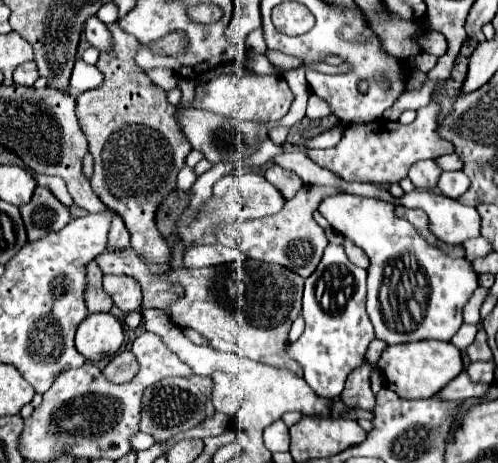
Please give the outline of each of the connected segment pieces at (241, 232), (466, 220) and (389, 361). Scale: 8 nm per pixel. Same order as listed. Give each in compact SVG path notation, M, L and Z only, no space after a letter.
M303 185L299 189L299 195L295 199L287 201L285 207L271 217L249 221L249 223L235 223L233 227L225 227L223 233L217 235L217 241L227 247L235 247L243 251L251 259L267 261L267 263L277 263L283 265L291 271L295 271L301 277L309 277L315 267L321 261L323 249L327 247L327 237L325 231L315 223L313 211L319 205L319 199L325 195L339 193L335 187L315 187L315 185Z
M411 191L401 199L403 207L419 207L429 215L429 229L447 243L463 243L481 235L481 217L475 207L461 205L445 195L429 191Z
M417 341L417 343L399 343L389 345L377 367L385 375L385 385L403 399L429 399L439 393L449 381L453 381L463 371L463 355L455 345L445 341Z

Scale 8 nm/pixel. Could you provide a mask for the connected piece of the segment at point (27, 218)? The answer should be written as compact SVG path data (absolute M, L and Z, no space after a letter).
M37 187L33 199L19 211L25 223L27 239L31 241L45 237L51 231L63 229L71 221L69 209L61 205L45 187Z

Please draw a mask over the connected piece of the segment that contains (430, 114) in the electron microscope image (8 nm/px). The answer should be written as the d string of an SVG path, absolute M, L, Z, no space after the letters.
M431 101L427 107L417 109L417 119L411 125L401 125L397 121L387 121L387 119L347 125L341 141L335 147L323 151L307 151L307 157L317 165L333 171L345 181L375 183L375 185L399 183L401 179L407 177L407 171L413 163L453 153L453 145L437 135L437 113L439 113L439 103Z

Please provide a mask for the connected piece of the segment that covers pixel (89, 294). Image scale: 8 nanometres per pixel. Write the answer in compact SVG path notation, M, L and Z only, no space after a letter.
M95 261L87 265L87 285L85 285L85 303L89 307L89 313L109 311L113 307L113 299L107 297L103 285L101 285L101 269Z

